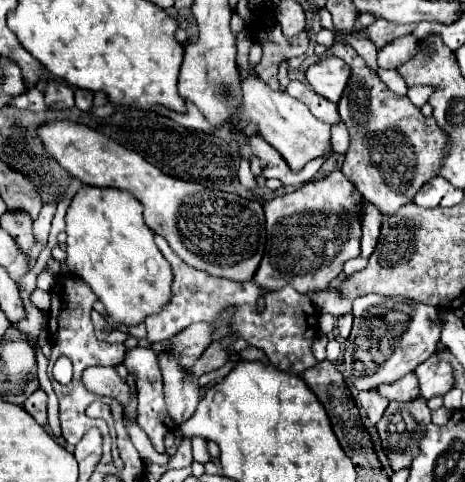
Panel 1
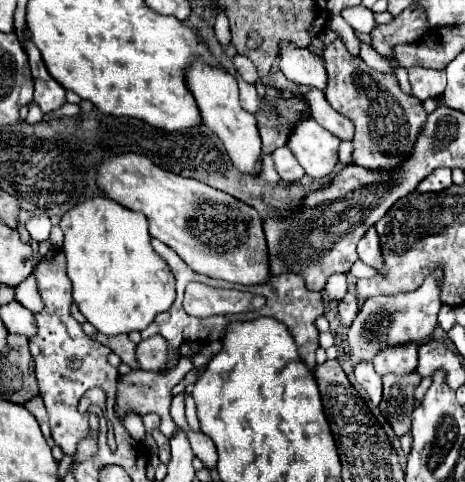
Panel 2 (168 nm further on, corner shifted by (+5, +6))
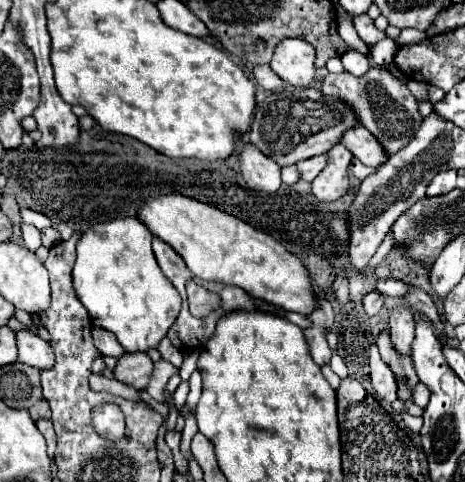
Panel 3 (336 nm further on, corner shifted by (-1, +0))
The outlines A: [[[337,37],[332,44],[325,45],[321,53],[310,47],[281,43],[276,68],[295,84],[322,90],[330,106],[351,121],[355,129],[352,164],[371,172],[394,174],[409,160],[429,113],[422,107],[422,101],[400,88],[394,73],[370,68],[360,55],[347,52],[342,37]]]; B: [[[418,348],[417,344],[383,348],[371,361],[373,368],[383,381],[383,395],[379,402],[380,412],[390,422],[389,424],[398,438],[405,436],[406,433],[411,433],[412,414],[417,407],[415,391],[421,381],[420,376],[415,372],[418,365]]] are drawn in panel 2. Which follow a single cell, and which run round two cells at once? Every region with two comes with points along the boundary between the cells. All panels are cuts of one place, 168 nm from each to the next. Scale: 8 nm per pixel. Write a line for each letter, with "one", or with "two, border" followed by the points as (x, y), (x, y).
A: two, border (321, 53), (327, 72), (327, 83), (323, 90)
B: two, border (414, 371), (406, 375), (385, 374), (381, 377)

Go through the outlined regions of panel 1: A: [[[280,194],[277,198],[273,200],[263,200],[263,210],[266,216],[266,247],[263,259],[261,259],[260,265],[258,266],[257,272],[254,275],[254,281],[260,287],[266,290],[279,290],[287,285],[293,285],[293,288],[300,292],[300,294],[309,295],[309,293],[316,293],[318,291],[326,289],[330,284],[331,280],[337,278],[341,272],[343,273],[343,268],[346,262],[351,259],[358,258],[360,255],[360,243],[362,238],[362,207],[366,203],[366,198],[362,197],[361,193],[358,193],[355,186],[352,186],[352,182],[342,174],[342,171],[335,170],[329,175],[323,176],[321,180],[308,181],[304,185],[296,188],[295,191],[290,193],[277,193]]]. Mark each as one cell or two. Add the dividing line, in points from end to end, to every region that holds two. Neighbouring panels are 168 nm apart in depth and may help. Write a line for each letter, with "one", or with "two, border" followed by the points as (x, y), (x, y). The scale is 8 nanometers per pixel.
A: one

